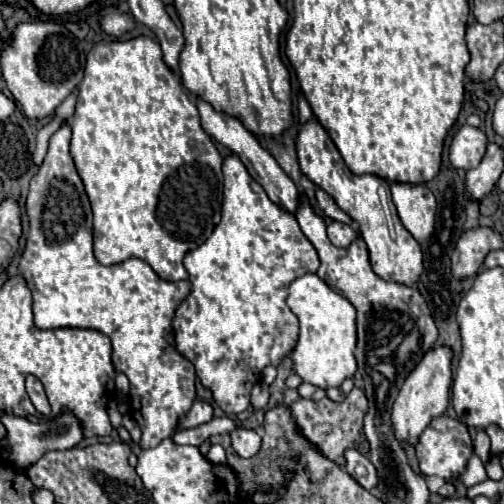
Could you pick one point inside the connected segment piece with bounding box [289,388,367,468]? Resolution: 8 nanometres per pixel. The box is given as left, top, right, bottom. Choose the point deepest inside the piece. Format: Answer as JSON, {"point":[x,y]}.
{"point":[332,427]}

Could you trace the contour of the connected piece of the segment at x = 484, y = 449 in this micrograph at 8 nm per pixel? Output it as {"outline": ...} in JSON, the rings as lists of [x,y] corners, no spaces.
{"outline":[[[479,430],[473,444],[475,444],[475,454],[477,454],[483,462],[487,462],[487,460],[489,460],[489,436],[487,436],[483,430]]]}

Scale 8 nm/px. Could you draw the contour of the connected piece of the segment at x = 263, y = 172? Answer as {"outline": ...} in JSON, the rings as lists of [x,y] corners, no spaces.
{"outline":[[[197,98],[195,100],[197,108],[199,108],[199,114],[201,114],[201,126],[203,130],[213,136],[215,140],[219,140],[223,146],[227,146],[229,150],[233,150],[235,154],[239,154],[239,158],[243,160],[245,168],[249,170],[249,174],[265,188],[267,196],[279,204],[281,208],[285,208],[287,212],[295,212],[297,206],[299,206],[299,188],[293,184],[293,180],[281,170],[281,166],[275,162],[275,158],[259,144],[259,140],[241,124],[241,120],[237,120],[235,116],[229,116],[225,112],[217,112],[211,104],[207,104],[205,100]]]}

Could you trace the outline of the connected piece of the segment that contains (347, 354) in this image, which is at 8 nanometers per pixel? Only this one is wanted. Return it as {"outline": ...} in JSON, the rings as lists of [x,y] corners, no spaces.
{"outline":[[[305,274],[291,284],[287,306],[299,318],[297,344],[289,354],[295,374],[303,382],[319,388],[339,388],[345,378],[353,378],[357,370],[357,362],[353,356],[357,344],[353,304],[333,292],[317,274]]]}

